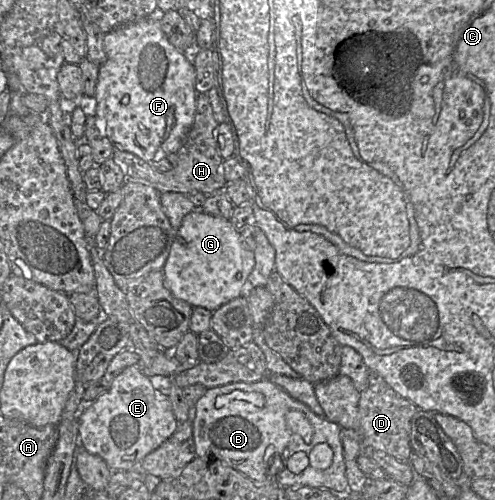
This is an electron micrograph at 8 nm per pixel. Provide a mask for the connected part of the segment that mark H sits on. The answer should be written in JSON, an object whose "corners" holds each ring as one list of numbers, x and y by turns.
{"corners":[[198,94,194,122,187,137,178,150,177,165,168,172,159,172,150,162,143,161,137,156,114,148,112,158,123,167,125,181,131,180,151,186,159,192,178,192,182,194,204,193,211,195,224,191,228,184,224,178,223,161,218,148,218,126,207,94]]}

